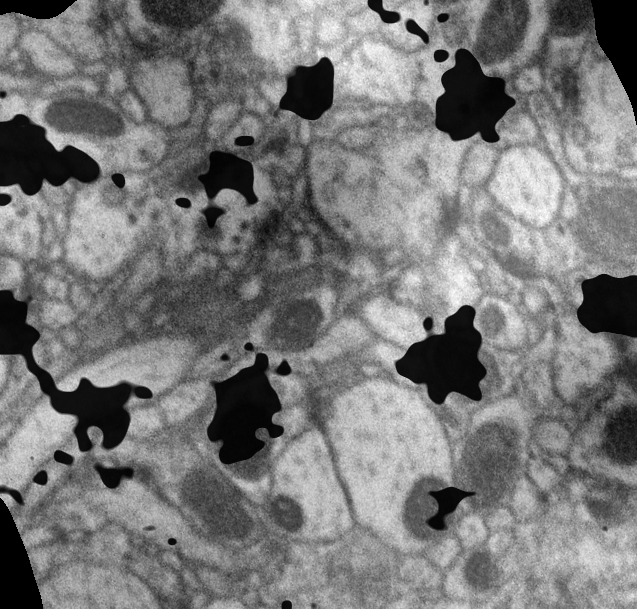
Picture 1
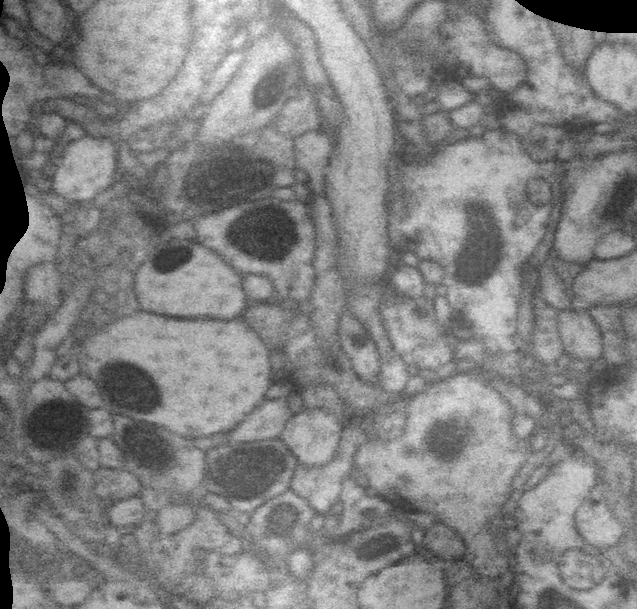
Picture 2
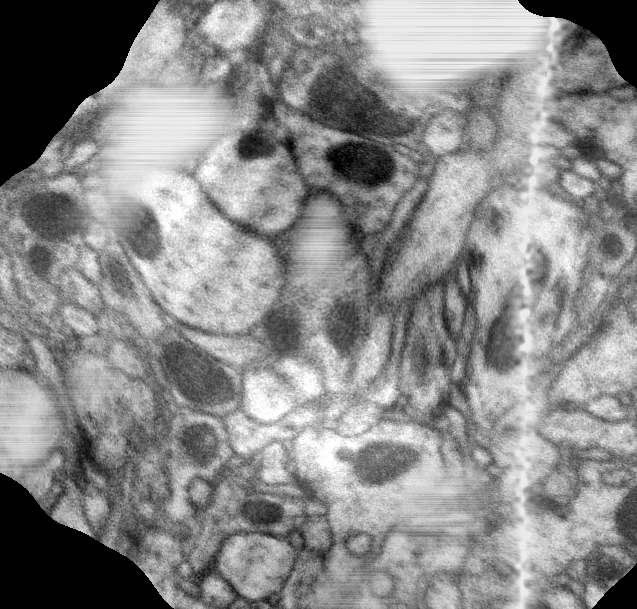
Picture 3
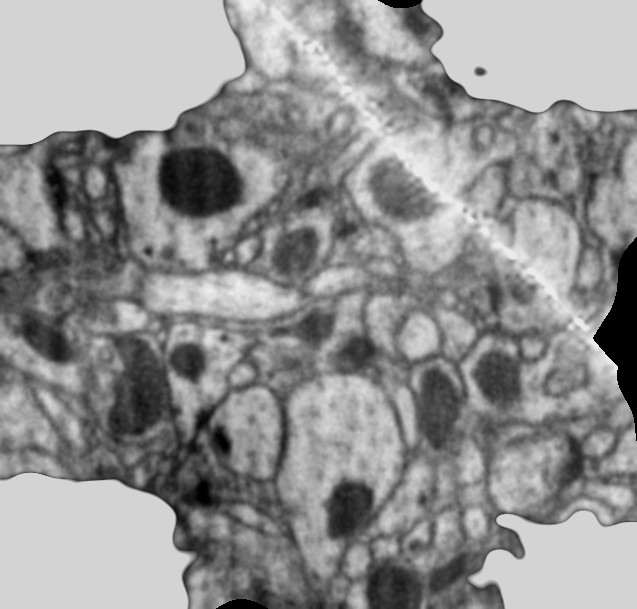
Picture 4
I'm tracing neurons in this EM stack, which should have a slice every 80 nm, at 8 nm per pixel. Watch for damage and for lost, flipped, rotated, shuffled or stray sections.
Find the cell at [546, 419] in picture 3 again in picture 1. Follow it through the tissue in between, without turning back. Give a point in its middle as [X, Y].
[164, 83]

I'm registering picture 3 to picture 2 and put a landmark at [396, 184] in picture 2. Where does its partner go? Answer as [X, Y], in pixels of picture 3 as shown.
[494, 204]

